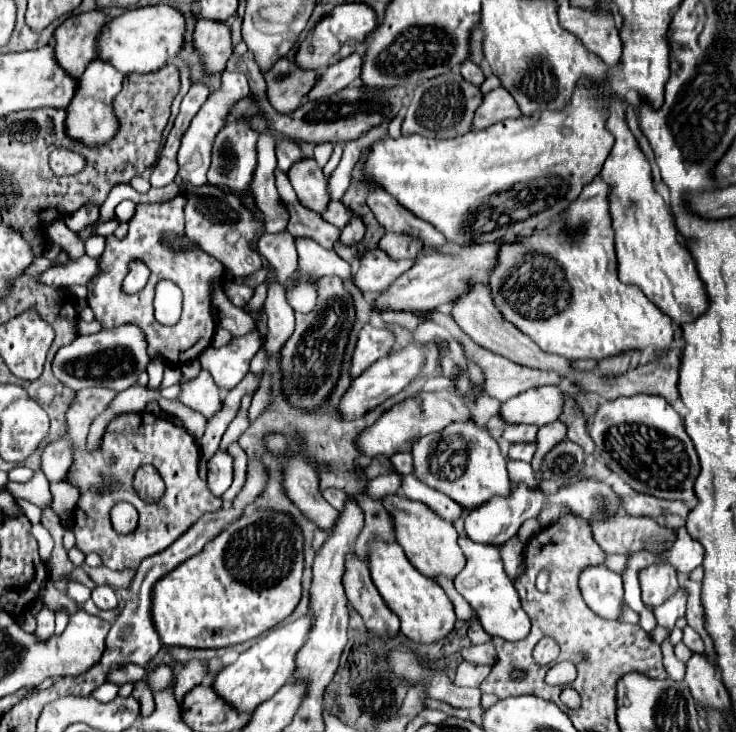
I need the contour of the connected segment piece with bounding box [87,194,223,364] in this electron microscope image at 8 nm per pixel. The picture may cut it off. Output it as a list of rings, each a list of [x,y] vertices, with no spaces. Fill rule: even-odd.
[[[181,194],[163,204],[139,204],[135,216],[129,222],[129,234],[123,240],[117,240],[113,234],[105,238],[105,250],[99,258],[99,274],[95,274],[95,280],[91,278],[91,282],[87,282],[87,304],[93,310],[95,320],[99,320],[103,328],[115,328],[127,322],[137,324],[147,338],[149,358],[161,358],[167,364],[189,362],[211,344],[211,338],[215,334],[211,288],[221,286],[223,278],[223,264],[211,258],[207,252],[199,248],[175,252],[161,244],[163,232],[183,234],[183,208],[185,196]],[[131,260],[143,260],[151,270],[151,276],[141,292],[127,296],[121,292],[121,282]],[[159,280],[171,280],[183,292],[183,312],[175,326],[163,326],[153,316],[153,296],[155,284]]]

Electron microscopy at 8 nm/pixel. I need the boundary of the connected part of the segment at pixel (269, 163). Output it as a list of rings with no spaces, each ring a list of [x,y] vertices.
[[[263,132],[257,142],[259,164],[257,164],[255,178],[253,178],[253,192],[255,192],[257,208],[261,210],[261,220],[265,224],[265,230],[271,234],[277,234],[287,228],[289,212],[285,210],[275,188],[273,170],[277,166],[277,160],[275,160],[273,150],[275,150],[275,138]]]

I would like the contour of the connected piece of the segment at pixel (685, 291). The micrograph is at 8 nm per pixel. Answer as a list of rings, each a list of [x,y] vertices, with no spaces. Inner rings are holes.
[[[619,102],[609,110],[607,128],[615,136],[613,150],[601,170],[601,178],[611,186],[611,218],[615,230],[615,248],[619,260],[619,280],[637,286],[661,312],[665,312],[677,326],[699,318],[707,306],[709,296],[705,284],[697,274],[691,252],[677,242],[677,228],[665,200],[655,192],[651,168],[637,146],[625,122],[625,112]]]

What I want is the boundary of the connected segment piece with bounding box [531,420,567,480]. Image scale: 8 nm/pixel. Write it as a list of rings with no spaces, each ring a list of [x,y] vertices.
[[[551,422],[543,428],[539,428],[539,434],[537,434],[537,450],[535,450],[535,456],[533,456],[533,470],[535,470],[535,476],[537,480],[541,480],[541,474],[539,474],[539,466],[543,462],[543,456],[547,454],[547,450],[551,450],[551,446],[559,444],[567,434],[567,426],[563,422]]]

